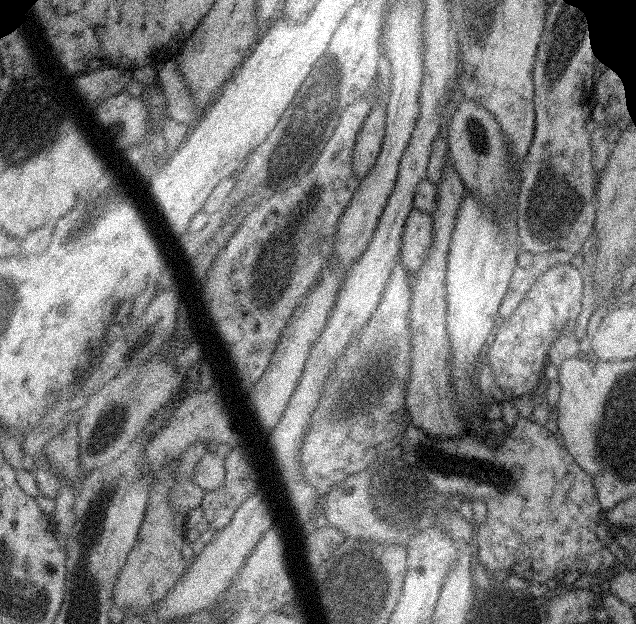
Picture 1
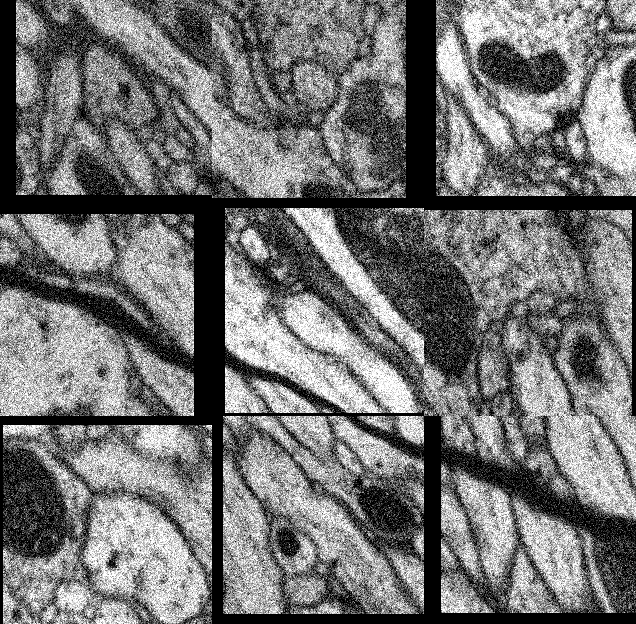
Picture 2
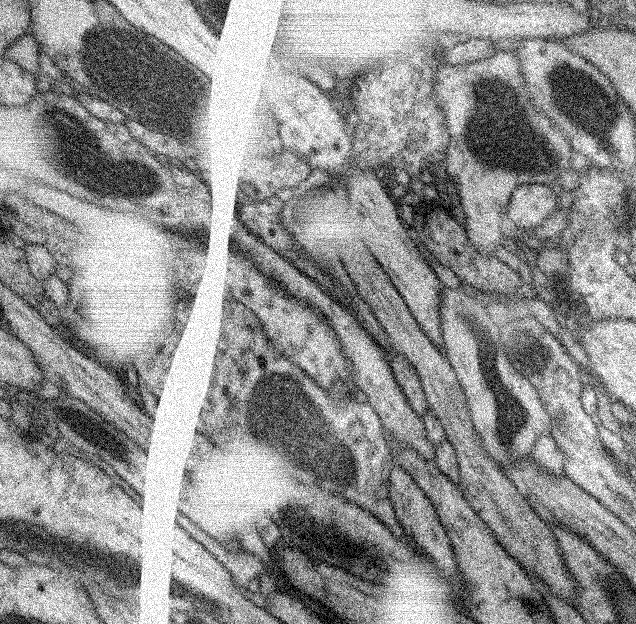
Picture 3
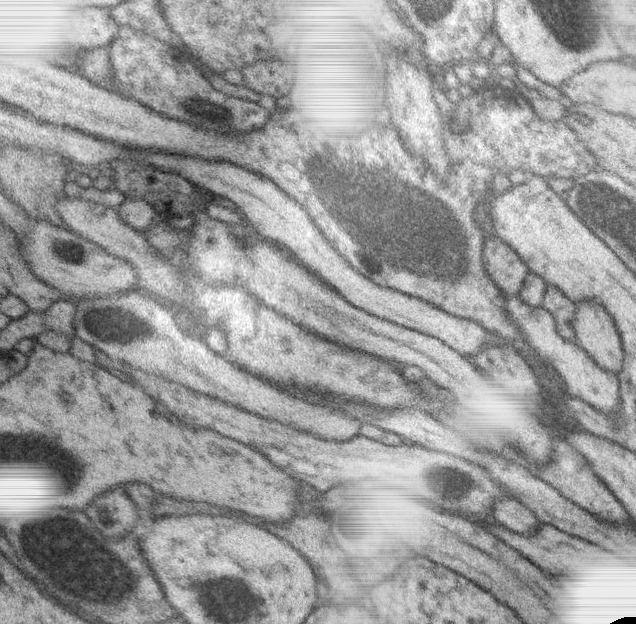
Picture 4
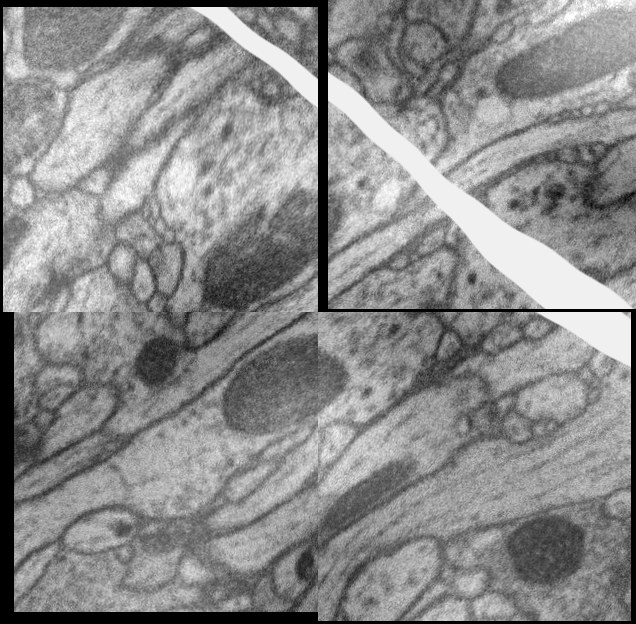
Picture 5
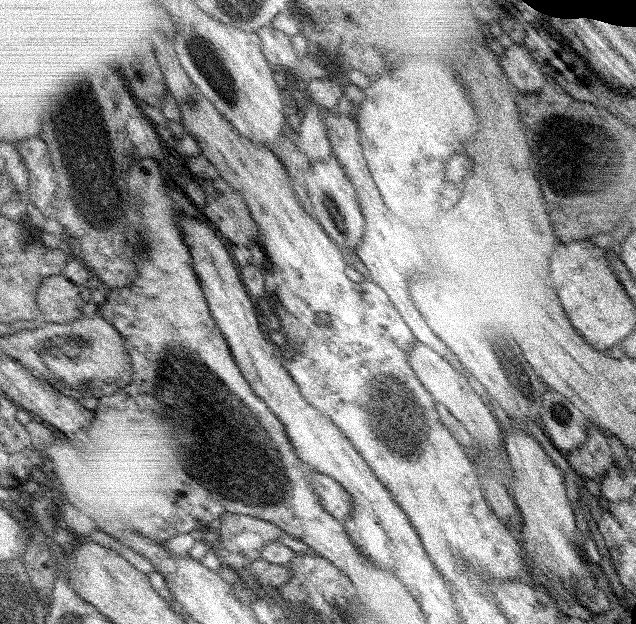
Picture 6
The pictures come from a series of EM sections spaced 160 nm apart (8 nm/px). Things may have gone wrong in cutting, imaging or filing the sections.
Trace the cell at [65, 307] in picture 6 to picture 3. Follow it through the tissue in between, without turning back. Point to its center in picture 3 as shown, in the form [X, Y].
[159, 143]

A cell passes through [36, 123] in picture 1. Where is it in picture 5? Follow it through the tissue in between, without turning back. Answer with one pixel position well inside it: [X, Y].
[381, 592]

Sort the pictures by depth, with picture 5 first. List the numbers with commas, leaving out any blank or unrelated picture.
5, 6, 2, 4, 1, 3

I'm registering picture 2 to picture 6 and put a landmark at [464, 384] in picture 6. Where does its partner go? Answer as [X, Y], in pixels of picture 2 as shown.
[312, 462]

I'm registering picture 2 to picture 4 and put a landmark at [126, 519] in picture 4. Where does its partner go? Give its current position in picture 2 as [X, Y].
[70, 471]

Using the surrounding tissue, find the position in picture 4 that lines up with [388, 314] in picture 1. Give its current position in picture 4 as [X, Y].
[440, 256]

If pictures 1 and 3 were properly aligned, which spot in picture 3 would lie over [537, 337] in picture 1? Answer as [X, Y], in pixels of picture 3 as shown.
[460, 243]

